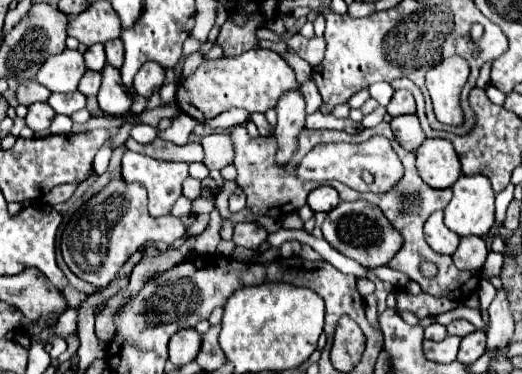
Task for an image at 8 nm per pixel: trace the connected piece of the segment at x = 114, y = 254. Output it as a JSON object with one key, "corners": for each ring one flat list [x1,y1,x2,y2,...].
{"corners":[[115,178,101,192,97,192,83,206,79,206,75,210,75,214,69,218,69,222,65,224,65,228,61,232,61,254,63,254,65,264,69,266,69,270,75,276,79,276,81,280,101,288,101,286,107,286,115,278,119,268,129,260,129,256,135,254,139,248,143,248,147,242,161,240,161,242,171,246,186,233,187,230,183,222,171,214,165,215,163,218,149,216,149,212,147,212,147,190,143,190,143,186,139,186,137,182,129,184,123,178]]}

